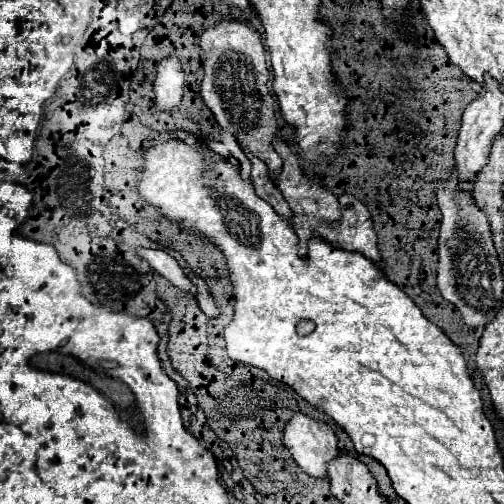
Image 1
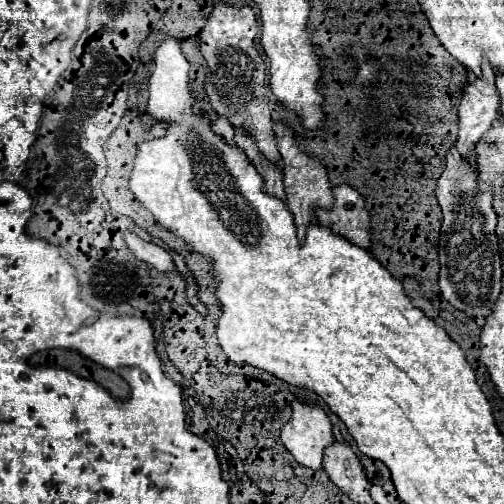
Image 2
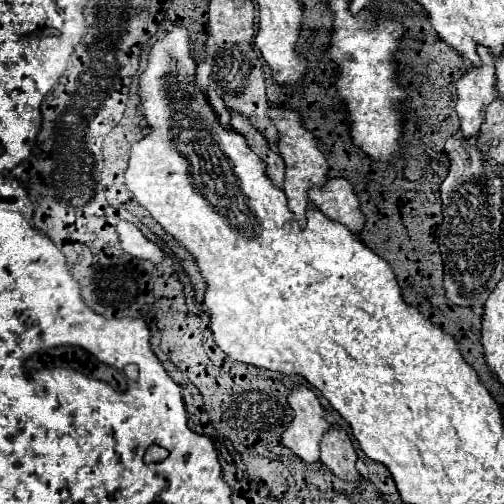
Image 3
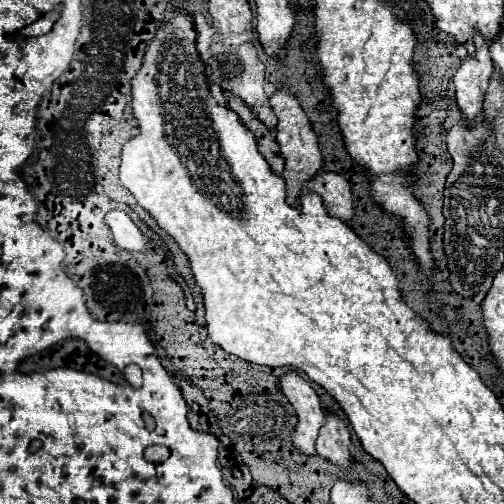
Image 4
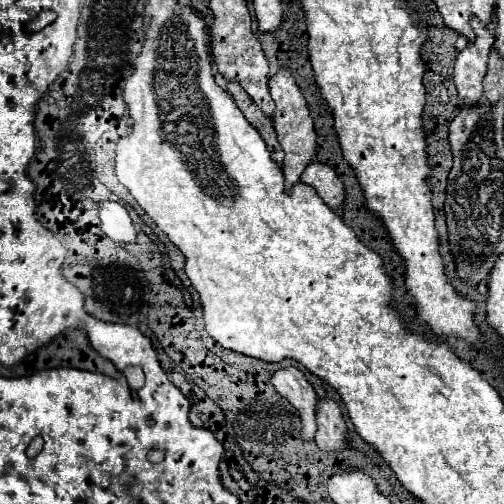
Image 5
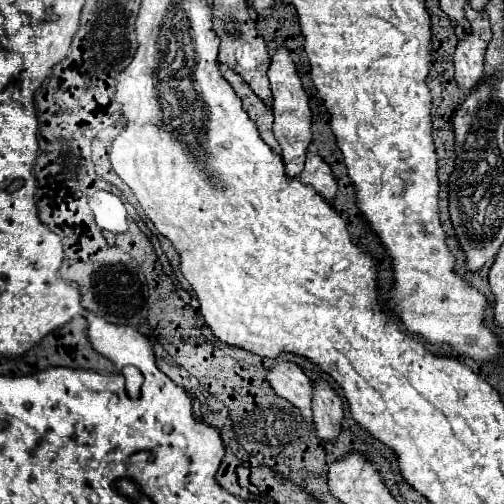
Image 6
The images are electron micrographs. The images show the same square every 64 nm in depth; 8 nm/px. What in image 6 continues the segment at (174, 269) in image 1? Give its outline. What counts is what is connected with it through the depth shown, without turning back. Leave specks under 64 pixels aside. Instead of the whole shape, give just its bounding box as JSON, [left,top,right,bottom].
[88,190,128,234]

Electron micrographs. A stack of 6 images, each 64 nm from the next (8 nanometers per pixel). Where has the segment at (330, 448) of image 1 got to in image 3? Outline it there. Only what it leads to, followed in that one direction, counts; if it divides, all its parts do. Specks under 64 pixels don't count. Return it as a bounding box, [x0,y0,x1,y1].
[282,384,330,462]

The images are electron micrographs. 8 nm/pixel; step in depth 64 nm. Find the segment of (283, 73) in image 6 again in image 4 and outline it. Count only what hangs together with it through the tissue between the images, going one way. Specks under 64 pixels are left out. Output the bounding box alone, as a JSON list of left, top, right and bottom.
[270,86,322,204]

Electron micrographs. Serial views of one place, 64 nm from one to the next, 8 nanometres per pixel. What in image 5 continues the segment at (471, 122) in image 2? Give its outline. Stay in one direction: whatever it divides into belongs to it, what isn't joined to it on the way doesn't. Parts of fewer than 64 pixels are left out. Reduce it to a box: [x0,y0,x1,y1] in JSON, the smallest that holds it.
[454,16,494,106]

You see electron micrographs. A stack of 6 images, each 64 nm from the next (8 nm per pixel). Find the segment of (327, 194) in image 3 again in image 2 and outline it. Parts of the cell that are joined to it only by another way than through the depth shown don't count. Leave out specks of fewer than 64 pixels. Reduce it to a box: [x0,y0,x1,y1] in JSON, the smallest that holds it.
[314,184,370,248]

